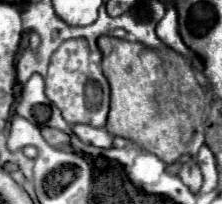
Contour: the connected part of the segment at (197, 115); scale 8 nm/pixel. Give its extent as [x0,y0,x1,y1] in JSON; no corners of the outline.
[102,39,206,163]

